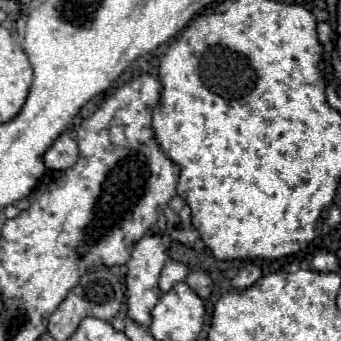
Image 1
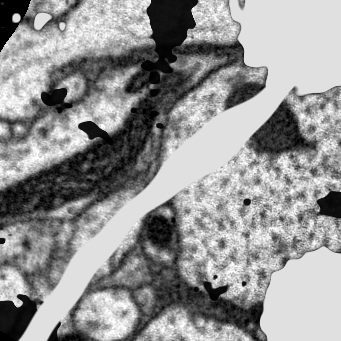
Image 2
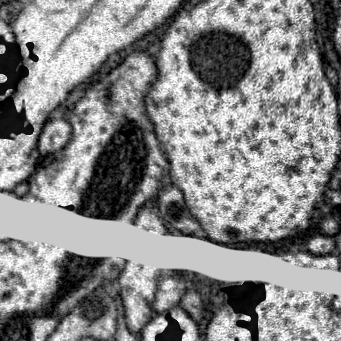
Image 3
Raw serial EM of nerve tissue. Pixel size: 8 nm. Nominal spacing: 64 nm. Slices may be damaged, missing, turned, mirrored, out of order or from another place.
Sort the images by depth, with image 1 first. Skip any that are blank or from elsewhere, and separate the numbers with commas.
1, 3, 2

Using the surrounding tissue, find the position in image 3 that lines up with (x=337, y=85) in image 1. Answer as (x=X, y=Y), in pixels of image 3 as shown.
(x=330, y=44)

